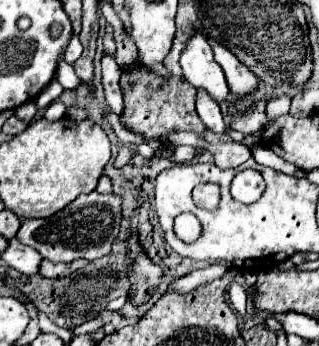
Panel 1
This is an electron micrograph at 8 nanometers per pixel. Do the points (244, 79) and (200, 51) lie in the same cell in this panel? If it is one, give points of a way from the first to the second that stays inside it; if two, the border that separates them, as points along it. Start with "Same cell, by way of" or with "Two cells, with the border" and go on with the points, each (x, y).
Two cells, with the border (207, 37), (210, 46), (213, 48), (216, 62), (220, 64), (222, 70), (224, 71), (231, 93)

